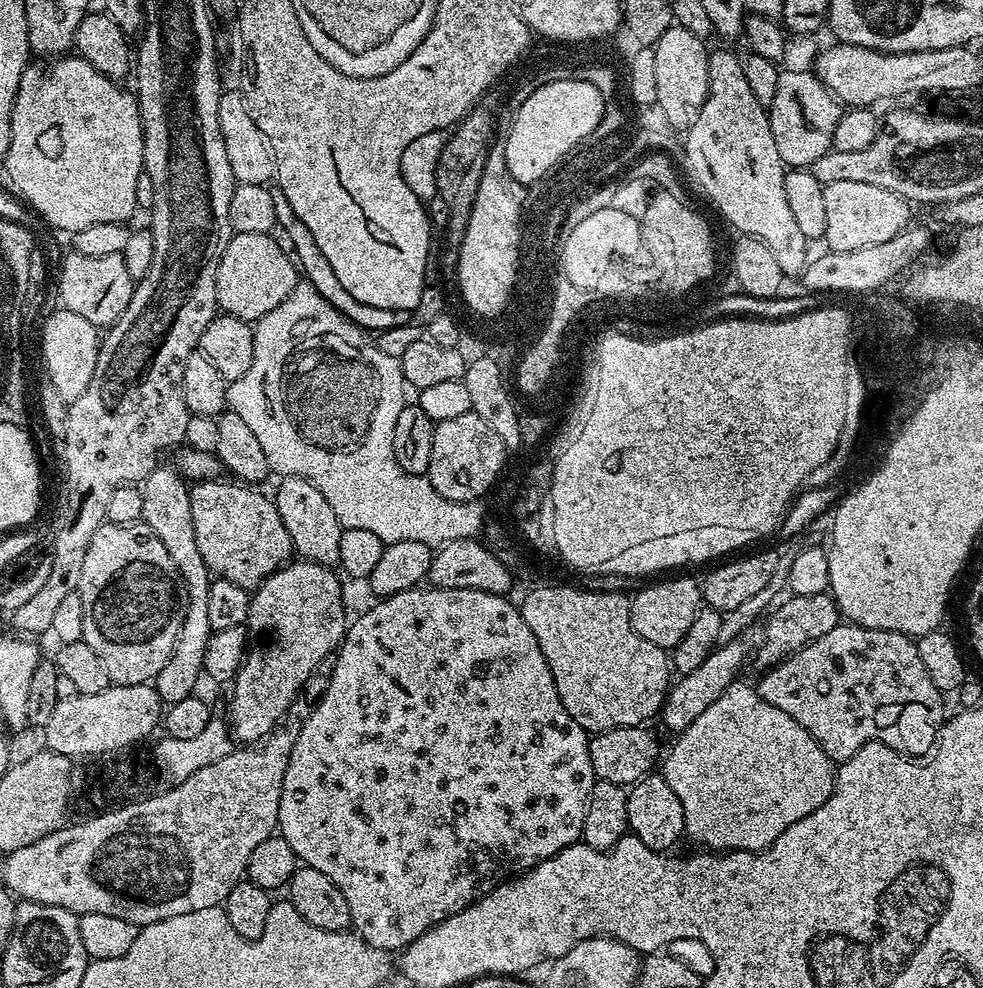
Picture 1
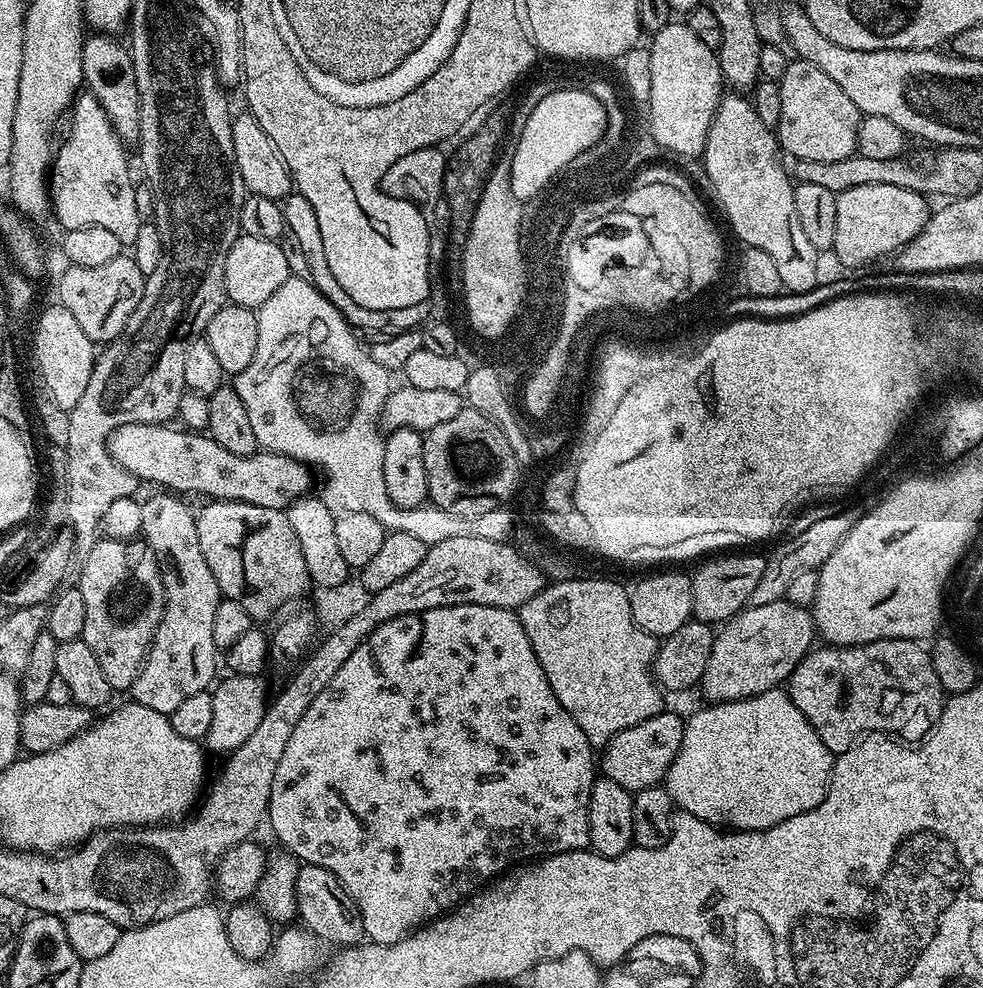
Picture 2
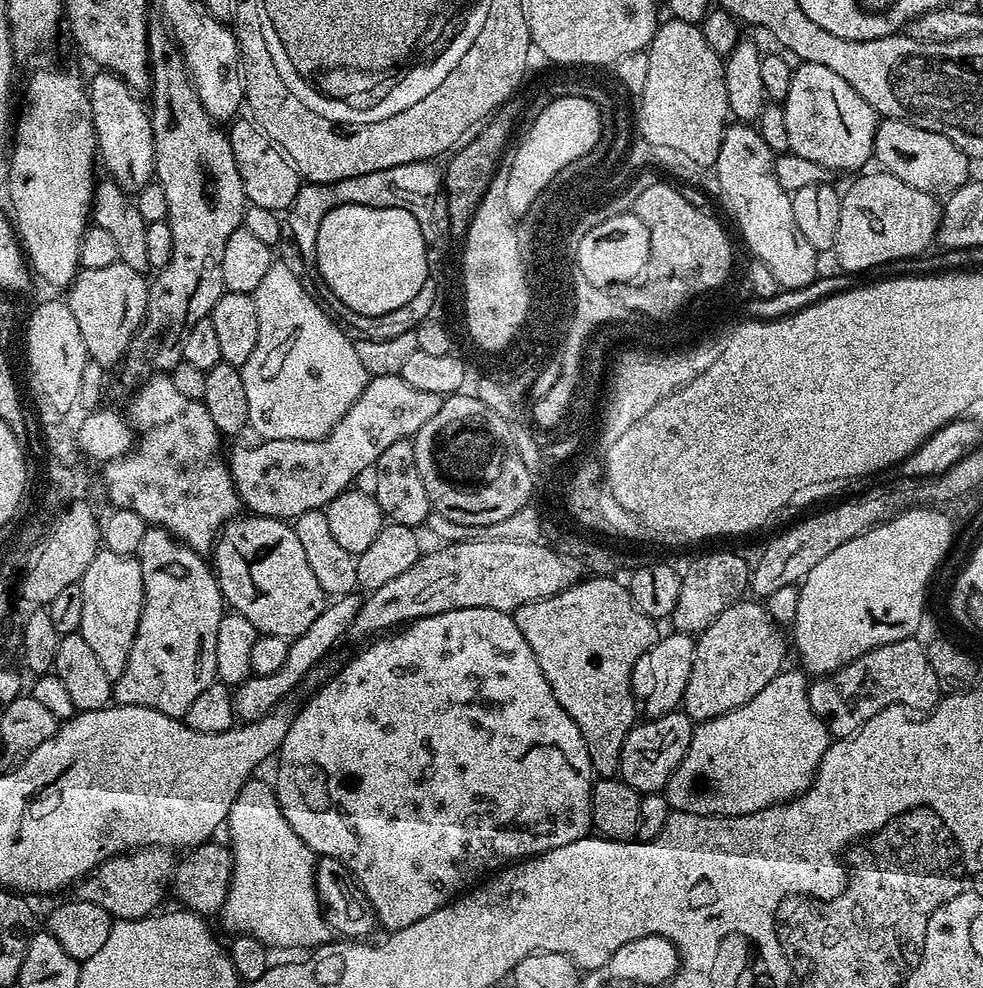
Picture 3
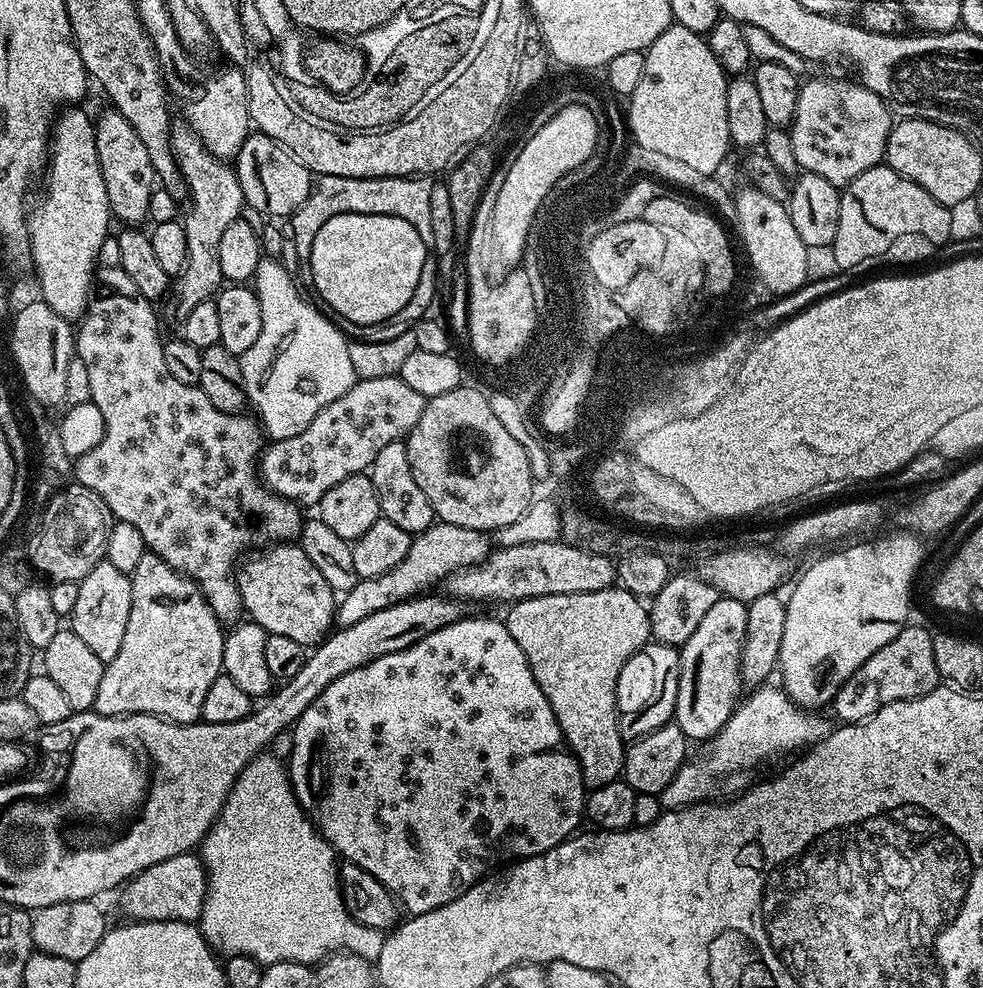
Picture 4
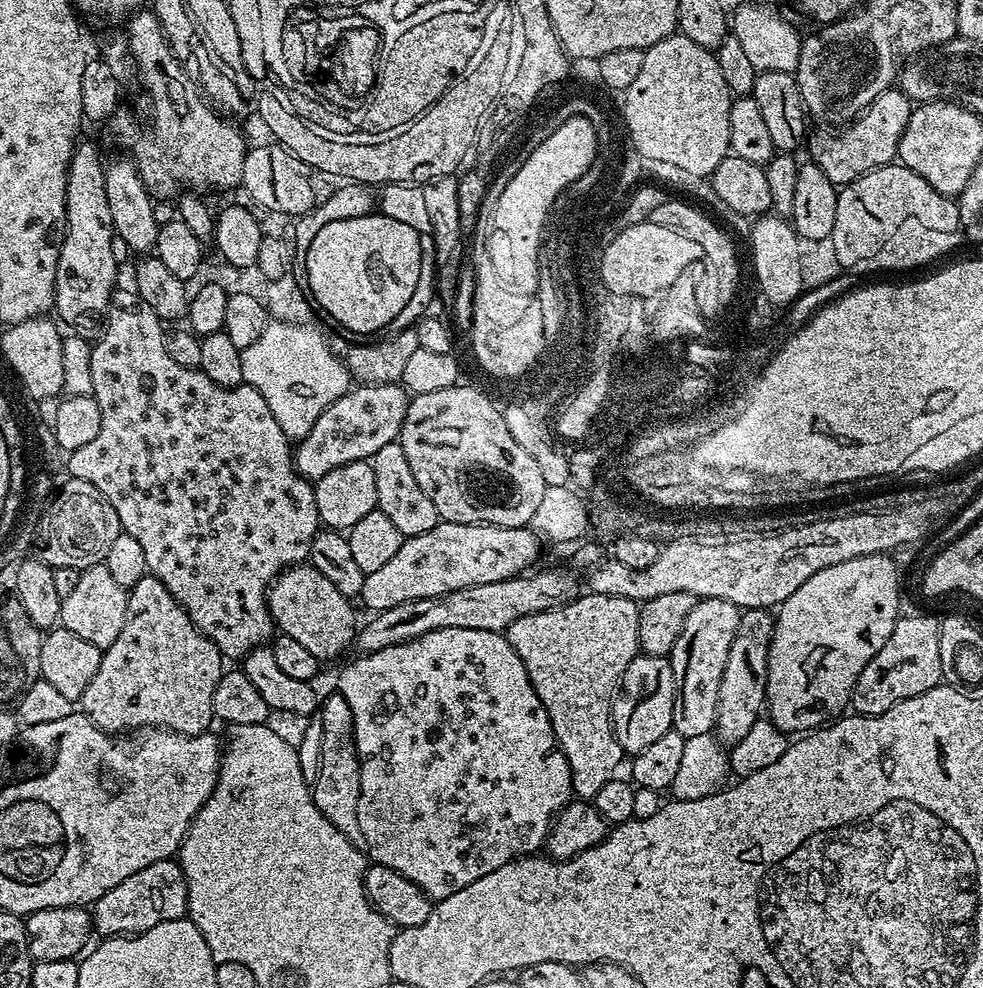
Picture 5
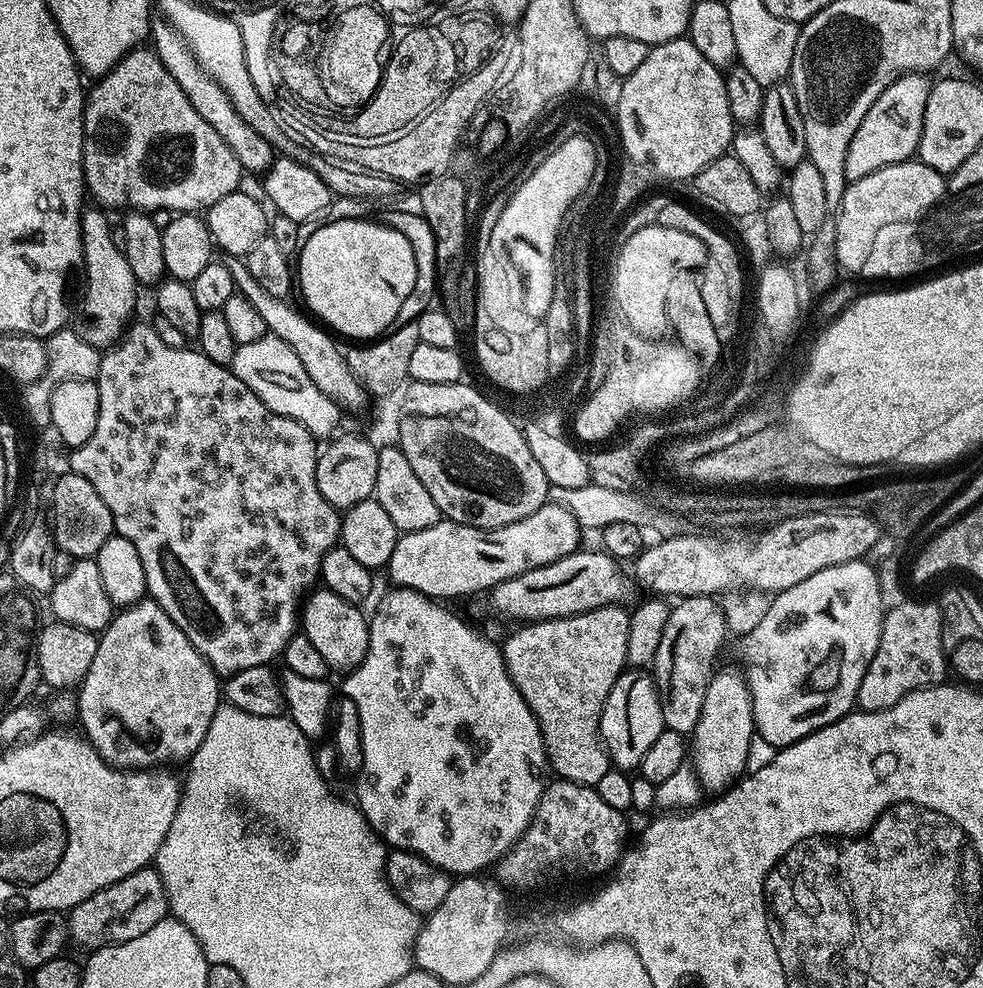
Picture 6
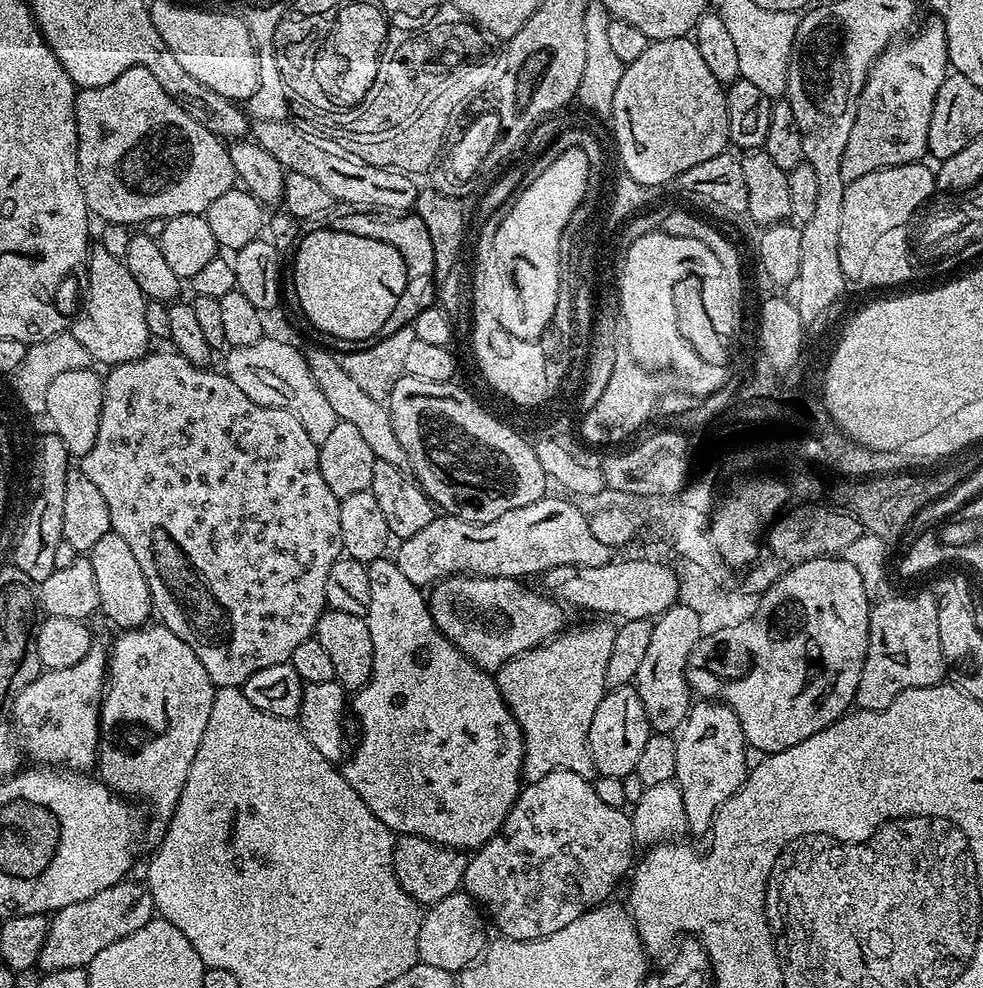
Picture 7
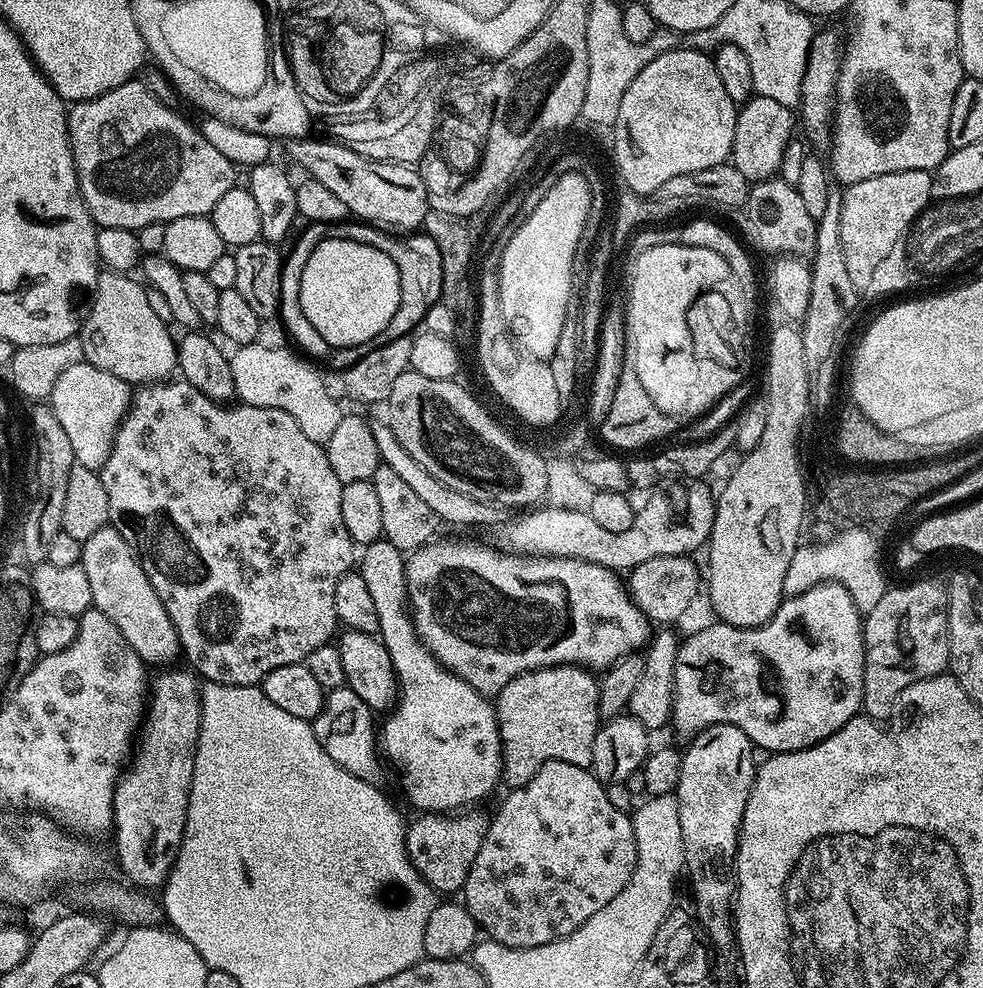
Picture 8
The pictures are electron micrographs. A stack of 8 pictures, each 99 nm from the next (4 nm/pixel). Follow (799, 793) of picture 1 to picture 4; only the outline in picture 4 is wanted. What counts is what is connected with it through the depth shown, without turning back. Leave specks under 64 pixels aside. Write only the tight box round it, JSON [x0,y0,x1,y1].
[660,687,834,809]

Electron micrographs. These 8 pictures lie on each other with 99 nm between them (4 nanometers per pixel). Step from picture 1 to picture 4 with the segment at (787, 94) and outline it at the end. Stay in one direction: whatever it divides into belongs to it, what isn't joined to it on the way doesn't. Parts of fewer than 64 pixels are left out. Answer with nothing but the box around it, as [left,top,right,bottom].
[790,79,893,186]

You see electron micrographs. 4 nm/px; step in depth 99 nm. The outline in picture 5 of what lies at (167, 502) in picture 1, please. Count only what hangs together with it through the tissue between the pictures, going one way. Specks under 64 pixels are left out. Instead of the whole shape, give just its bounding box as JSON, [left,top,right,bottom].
[78,574,222,736]

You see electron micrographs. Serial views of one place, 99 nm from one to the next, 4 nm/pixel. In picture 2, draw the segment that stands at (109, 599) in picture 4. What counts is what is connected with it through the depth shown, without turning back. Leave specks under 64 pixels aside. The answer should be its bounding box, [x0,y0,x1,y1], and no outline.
[78,538,164,690]

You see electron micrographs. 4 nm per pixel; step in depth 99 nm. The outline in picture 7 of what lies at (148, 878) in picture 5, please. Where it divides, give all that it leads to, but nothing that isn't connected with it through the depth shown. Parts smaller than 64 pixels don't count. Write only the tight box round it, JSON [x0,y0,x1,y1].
[39,878,156,971]

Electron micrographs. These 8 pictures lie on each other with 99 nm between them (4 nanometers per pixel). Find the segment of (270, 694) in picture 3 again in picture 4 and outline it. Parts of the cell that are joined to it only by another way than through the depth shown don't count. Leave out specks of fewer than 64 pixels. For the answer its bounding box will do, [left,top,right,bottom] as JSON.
[335,522,490,627]

